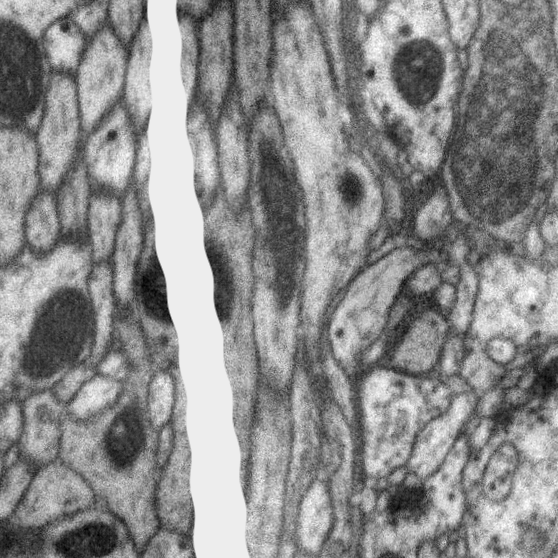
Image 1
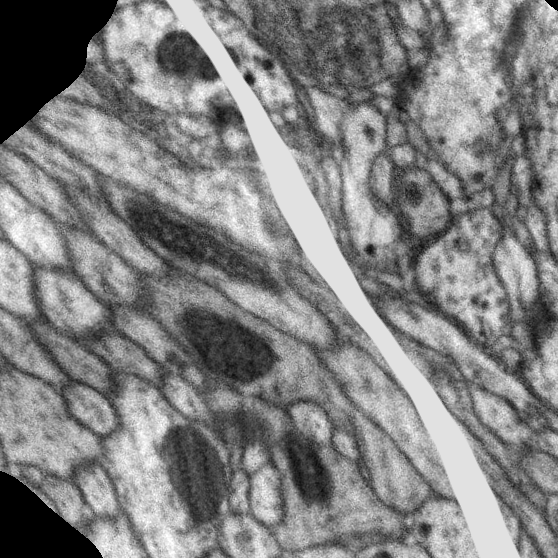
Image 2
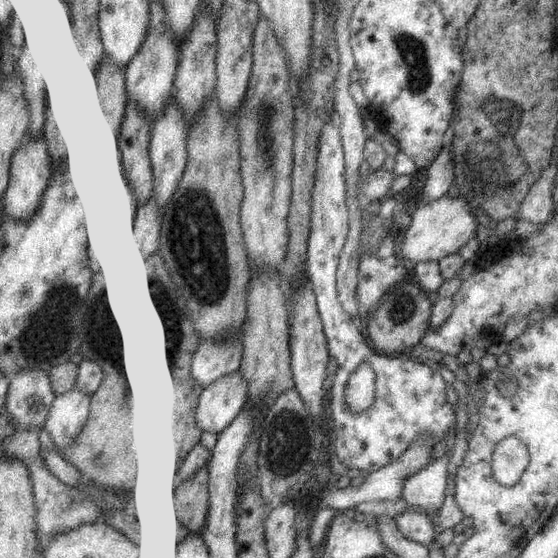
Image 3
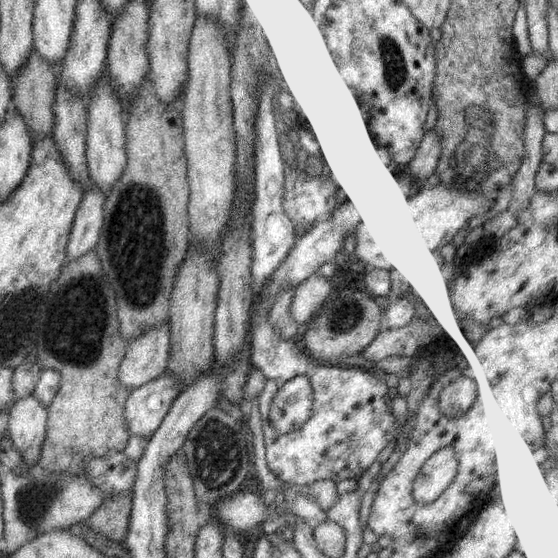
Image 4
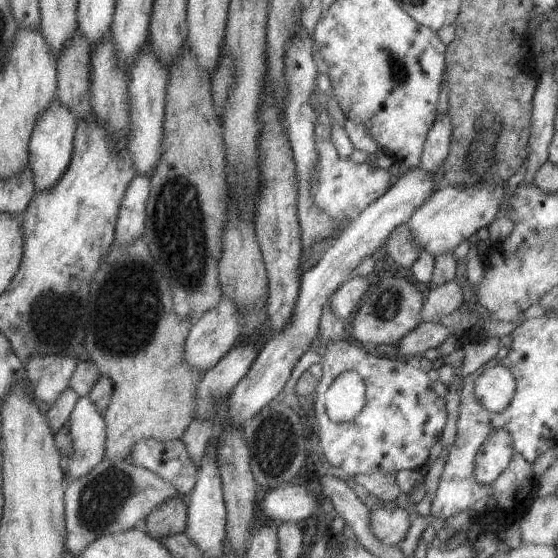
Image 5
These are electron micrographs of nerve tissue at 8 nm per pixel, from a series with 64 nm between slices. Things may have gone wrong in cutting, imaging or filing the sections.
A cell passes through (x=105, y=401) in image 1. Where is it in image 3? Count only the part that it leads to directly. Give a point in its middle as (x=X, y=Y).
(x=68, y=412)

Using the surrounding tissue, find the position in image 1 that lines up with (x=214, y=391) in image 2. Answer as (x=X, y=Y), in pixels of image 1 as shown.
(x=125, y=294)

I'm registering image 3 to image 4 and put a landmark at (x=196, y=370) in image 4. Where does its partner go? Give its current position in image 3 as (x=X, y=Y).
(x=274, y=355)

